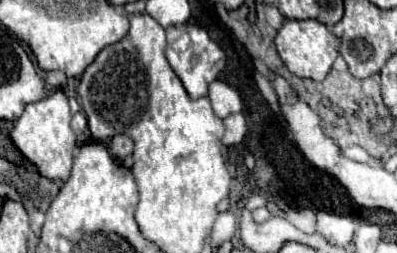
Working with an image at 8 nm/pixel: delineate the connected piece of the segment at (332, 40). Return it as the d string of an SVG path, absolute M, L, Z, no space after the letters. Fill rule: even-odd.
M285 19L283 27L277 33L275 39L279 57L287 65L287 69L297 75L297 77L309 77L313 81L323 81L325 75L329 73L333 61L339 55L339 39L319 21L315 19L305 19L305 21L295 21L295 19Z

